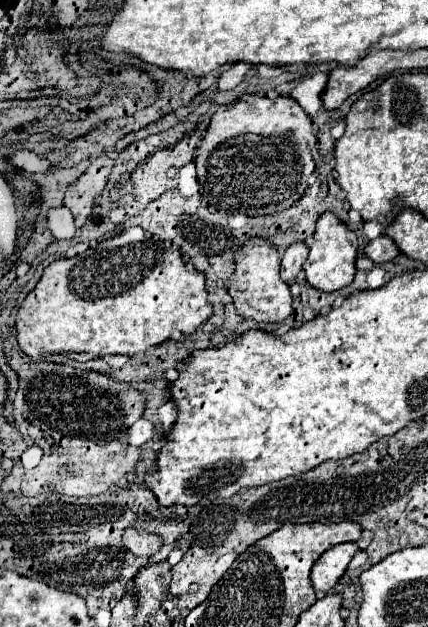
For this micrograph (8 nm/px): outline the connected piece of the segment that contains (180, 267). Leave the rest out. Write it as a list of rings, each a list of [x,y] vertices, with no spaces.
[[[130,227],[72,259],[52,261],[44,269],[44,275],[34,291],[28,293],[18,309],[16,339],[20,349],[34,361],[50,353],[62,353],[76,361],[88,361],[108,353],[136,355],[170,339],[172,331],[194,333],[202,323],[208,321],[212,311],[214,309],[208,303],[206,275],[198,269],[190,269],[180,251],[166,249],[162,243],[146,239],[142,227]]]

